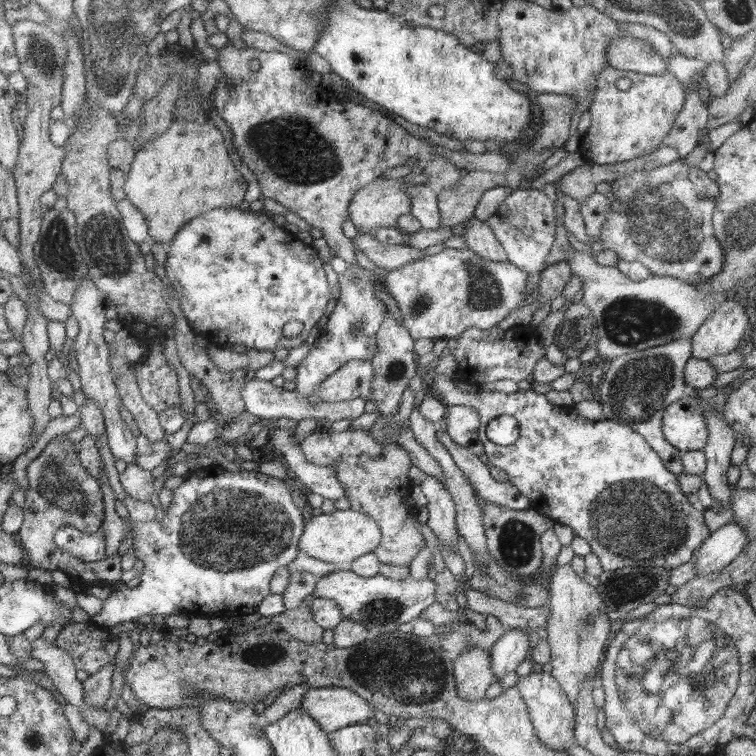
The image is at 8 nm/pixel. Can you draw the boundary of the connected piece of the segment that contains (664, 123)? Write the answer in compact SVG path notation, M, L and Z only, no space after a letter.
M617 70L616 76L630 78L632 87L624 92L616 86L598 84L588 110L592 115L592 126L578 143L579 152L587 163L621 165L622 162L630 162L658 150L669 137L681 114L686 92L670 73L647 75Z

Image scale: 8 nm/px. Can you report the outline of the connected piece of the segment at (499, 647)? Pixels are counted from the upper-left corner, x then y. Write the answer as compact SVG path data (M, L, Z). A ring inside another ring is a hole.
M511 629L500 636L492 649L493 673L501 681L503 676L514 672L529 657L531 649L529 630Z

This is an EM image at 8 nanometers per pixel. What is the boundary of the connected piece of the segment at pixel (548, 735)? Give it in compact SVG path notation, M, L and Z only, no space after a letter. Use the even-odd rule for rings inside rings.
M541 671L528 677L518 677L515 685L521 691L522 699L528 704L536 734L546 746L565 752L575 744L575 714L572 710L572 704L570 704L570 700L568 700L560 683L550 673Z

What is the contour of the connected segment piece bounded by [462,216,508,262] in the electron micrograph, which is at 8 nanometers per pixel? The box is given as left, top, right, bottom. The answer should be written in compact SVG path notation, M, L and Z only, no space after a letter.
M474 216L469 219L468 226L462 232L462 237L464 237L466 246L477 251L482 258L502 262L508 257L505 247L498 242L492 228Z

